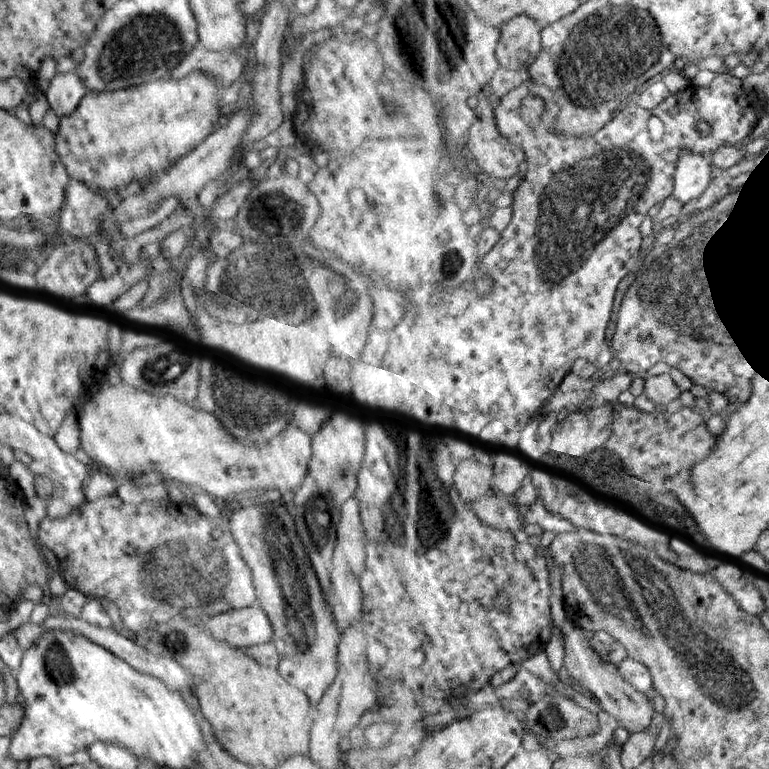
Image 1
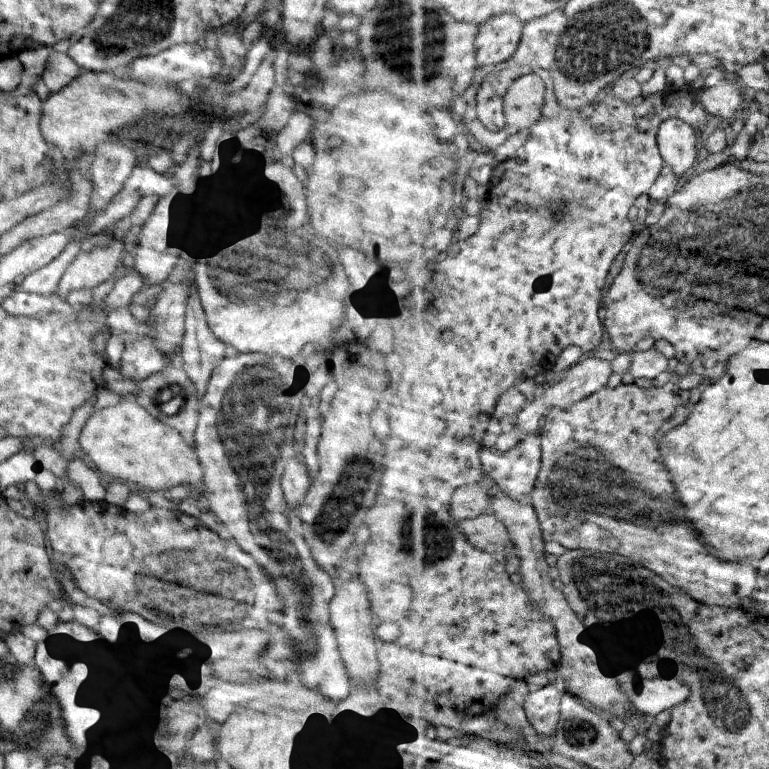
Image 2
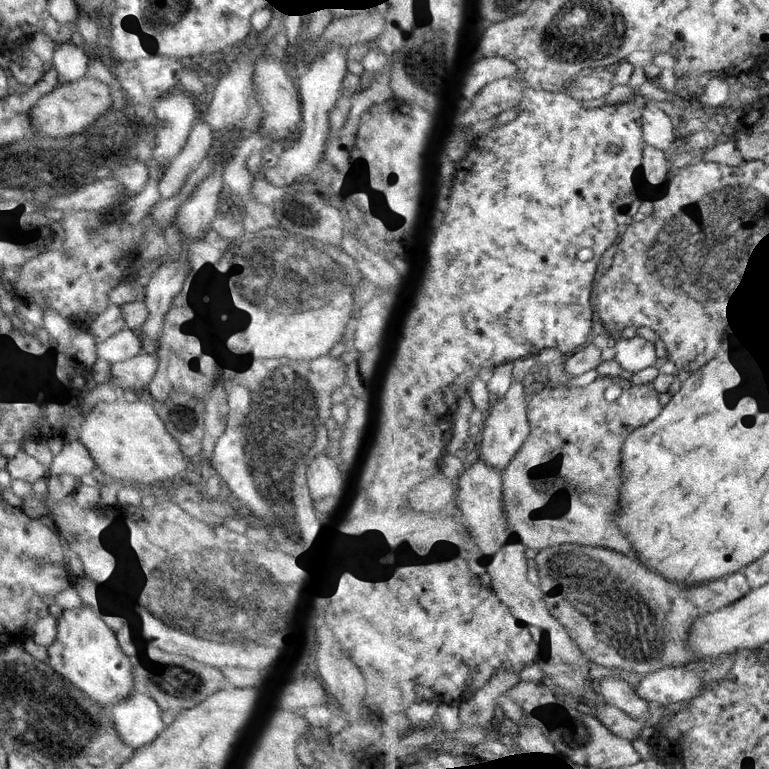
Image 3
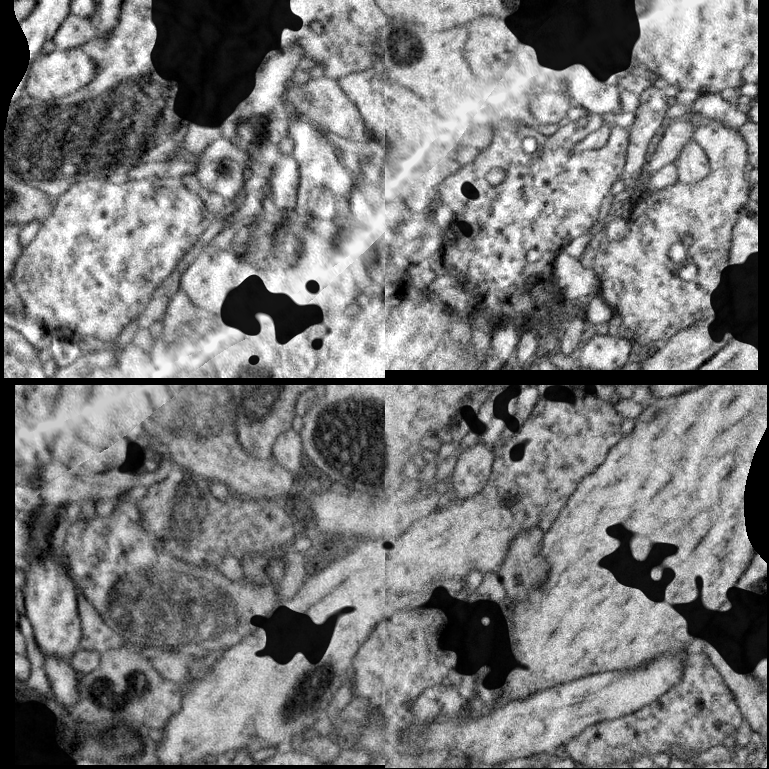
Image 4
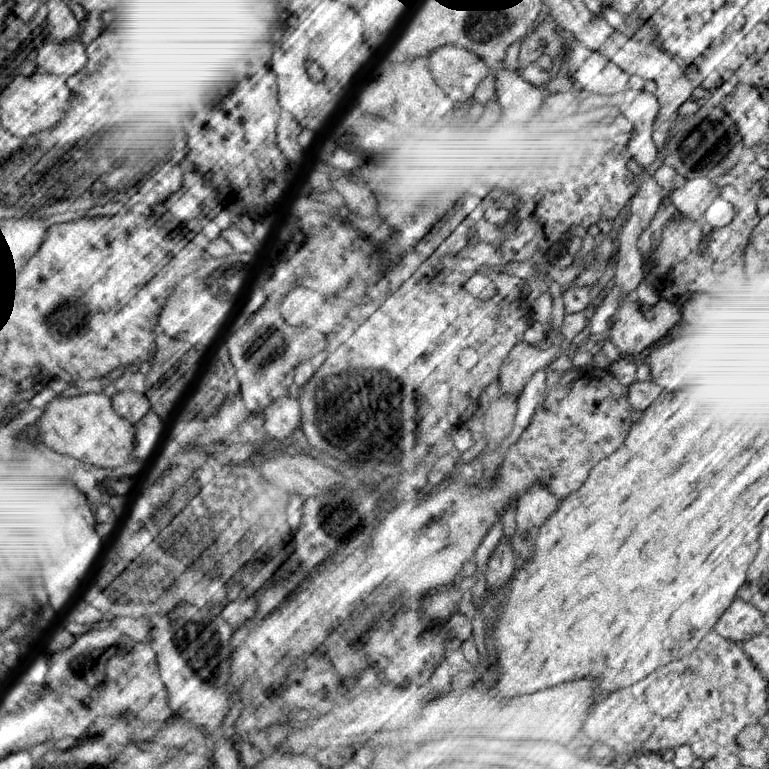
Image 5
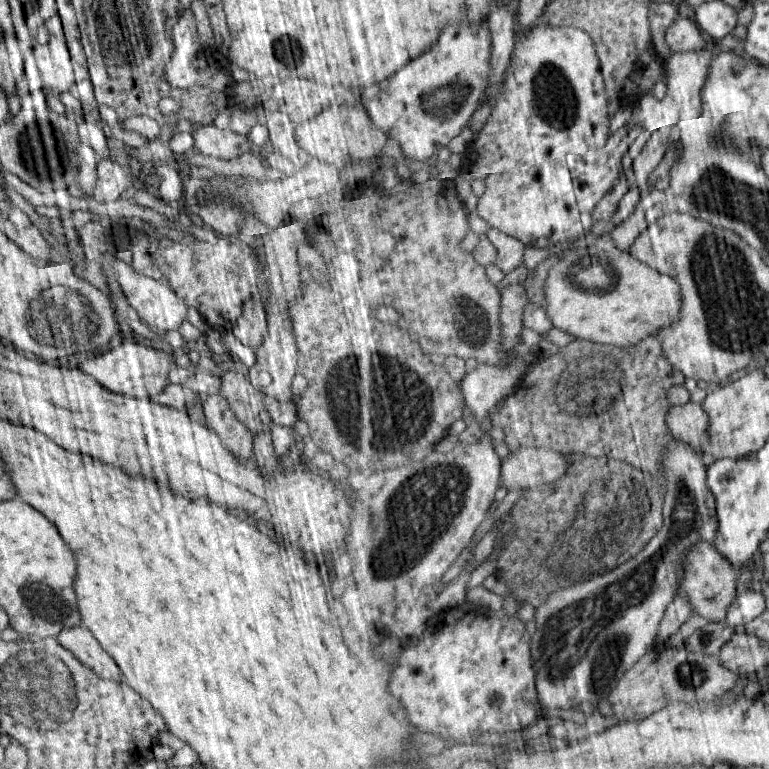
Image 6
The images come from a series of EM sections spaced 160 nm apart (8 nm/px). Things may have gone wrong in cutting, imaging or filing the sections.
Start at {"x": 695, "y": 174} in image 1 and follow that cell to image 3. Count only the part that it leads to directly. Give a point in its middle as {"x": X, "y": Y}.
{"x": 658, "y": 131}

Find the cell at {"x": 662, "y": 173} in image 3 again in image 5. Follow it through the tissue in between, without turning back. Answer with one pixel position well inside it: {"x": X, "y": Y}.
{"x": 644, "y": 61}

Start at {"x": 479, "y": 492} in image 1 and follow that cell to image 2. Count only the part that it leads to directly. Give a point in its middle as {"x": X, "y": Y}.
{"x": 470, "y": 501}

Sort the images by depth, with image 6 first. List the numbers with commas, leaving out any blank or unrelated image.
6, 5, 4, 3, 2, 1

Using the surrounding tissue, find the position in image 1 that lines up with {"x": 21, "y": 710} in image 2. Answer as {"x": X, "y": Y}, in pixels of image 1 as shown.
{"x": 9, "y": 699}

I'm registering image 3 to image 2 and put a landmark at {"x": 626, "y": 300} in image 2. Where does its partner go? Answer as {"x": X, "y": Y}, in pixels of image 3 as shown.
{"x": 615, "y": 296}

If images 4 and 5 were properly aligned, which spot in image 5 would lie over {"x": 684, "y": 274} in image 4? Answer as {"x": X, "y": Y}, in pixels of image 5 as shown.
{"x": 712, "y": 268}

